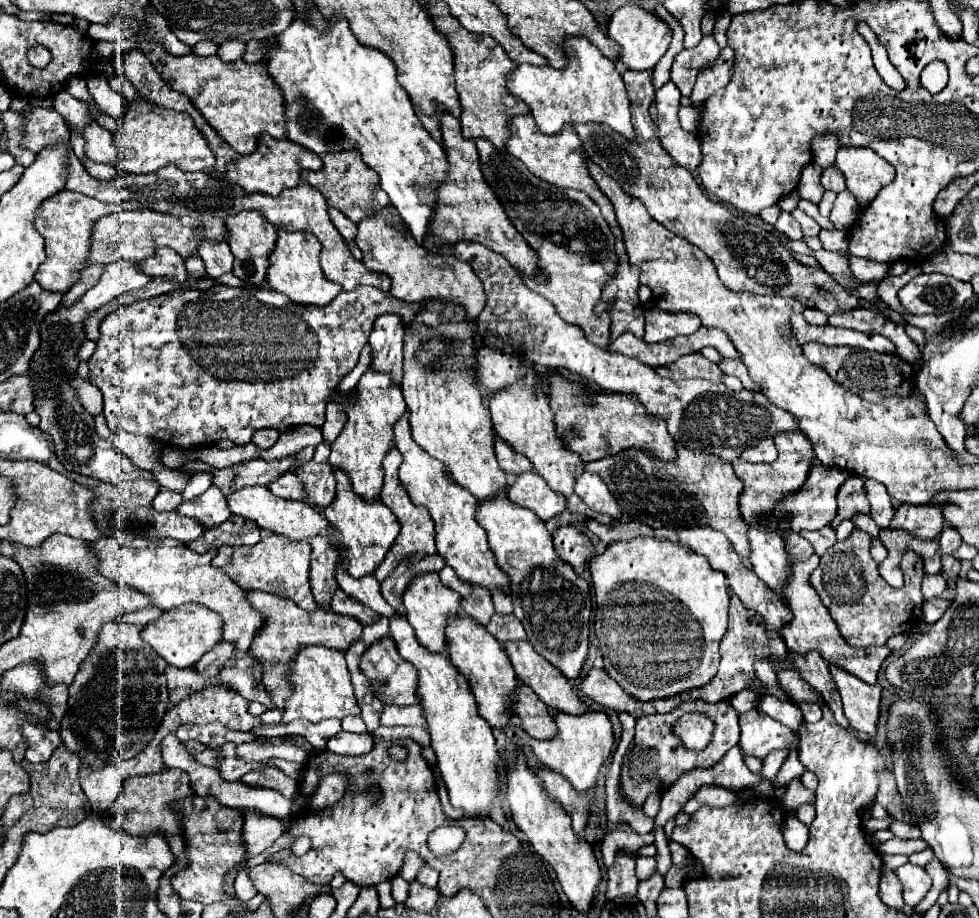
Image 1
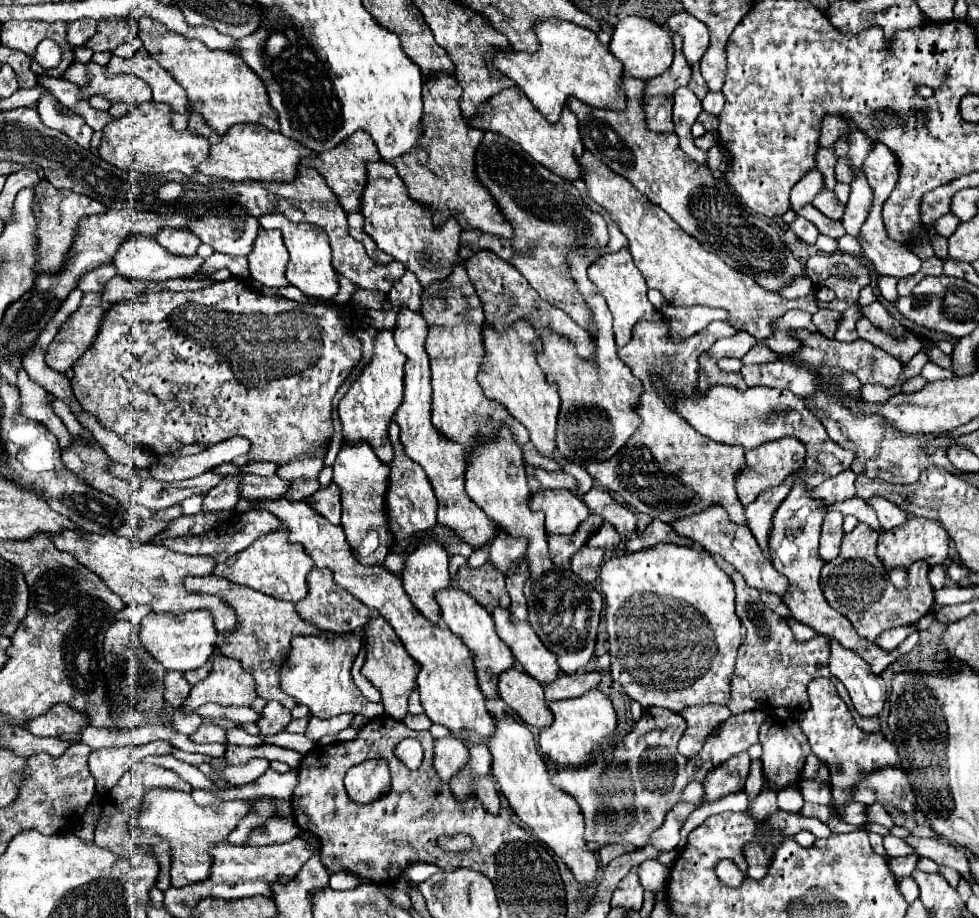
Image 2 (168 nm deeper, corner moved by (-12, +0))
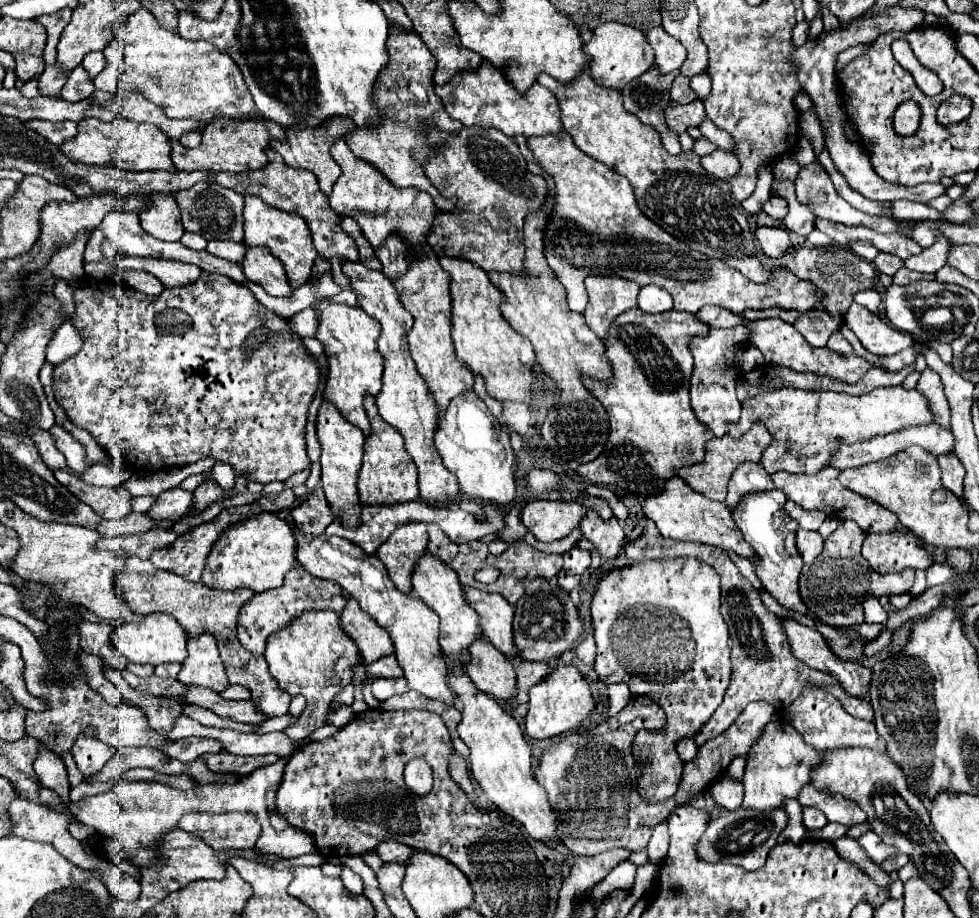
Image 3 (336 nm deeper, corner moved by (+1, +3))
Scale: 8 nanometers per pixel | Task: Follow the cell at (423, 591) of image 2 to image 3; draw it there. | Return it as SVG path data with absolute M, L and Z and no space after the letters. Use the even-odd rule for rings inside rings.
M406 524L398 528L376 552L384 562L390 580L404 594L412 592L412 572L422 554L428 552L428 530L424 524Z

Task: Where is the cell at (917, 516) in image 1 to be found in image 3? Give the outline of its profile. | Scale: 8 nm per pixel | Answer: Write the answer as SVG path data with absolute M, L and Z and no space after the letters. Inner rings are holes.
M904 530L868 534L862 556L878 574L900 572L904 568L926 570L934 562L932 554L920 544L920 538Z

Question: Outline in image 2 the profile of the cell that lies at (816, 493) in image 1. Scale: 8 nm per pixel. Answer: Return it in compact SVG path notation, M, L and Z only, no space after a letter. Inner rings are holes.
M793 483L791 493L785 497L785 501L781 503L781 507L773 513L771 519L771 531L769 531L769 555L771 561L775 565L775 569L787 577L789 581L789 589L785 593L785 605L789 607L789 611L793 613L793 617L809 627L813 627L817 633L827 635L831 639L837 639L843 647L855 651L859 657L863 657L871 671L875 675L879 675L883 669L887 669L893 661L897 661L901 655L909 653L917 641L919 641L919 631L913 631L897 649L893 651L885 651L881 647L877 647L875 643L863 639L861 635L857 635L857 631L853 629L853 625L839 615L837 611L833 611L829 607L829 603L825 603L823 591L819 587L819 573L823 567L823 559L817 555L817 543L819 543L819 531L821 531L821 523L825 517L825 507L827 503L813 503L813 499L809 499L809 495L805 495L805 485L803 483Z

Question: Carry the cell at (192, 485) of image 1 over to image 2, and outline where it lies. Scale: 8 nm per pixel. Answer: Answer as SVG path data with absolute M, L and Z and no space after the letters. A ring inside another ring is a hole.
M195 495L193 499L185 499L185 503L181 503L183 515L199 513L199 511L201 511L201 505L203 505L203 495Z

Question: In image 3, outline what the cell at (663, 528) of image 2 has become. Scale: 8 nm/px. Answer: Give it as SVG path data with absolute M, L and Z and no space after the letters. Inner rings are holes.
M646 520L642 534L636 540L632 540L624 546L624 554L632 562L640 562L642 558L696 556L696 558L704 560L706 564L710 564L722 578L722 616L724 616L724 620L730 628L732 678L730 678L730 686L724 694L724 702L712 714L708 724L704 724L704 728L700 728L700 732L696 732L694 740L696 740L698 746L702 746L706 740L710 740L710 738L722 734L724 730L728 730L730 724L738 718L738 714L746 708L746 704L756 702L756 700L764 700L764 702L772 704L774 708L784 710L792 704L792 700L796 700L800 690L808 684L816 684L816 686L824 688L826 692L834 694L848 714L852 714L856 718L864 718L864 720L874 718L872 706L870 706L868 700L848 696L846 692L842 692L842 686L836 684L836 680L832 676L828 676L824 672L818 672L818 670L812 670L804 662L796 660L796 656L792 656L792 646L788 644L788 636L784 636L784 624L780 624L780 618L776 614L768 612L768 608L762 604L758 592L738 572L738 568L730 560L728 552L724 552L720 548L714 548L714 546L698 544L698 542L664 538L664 536L660 536L660 532L652 524L652 520Z

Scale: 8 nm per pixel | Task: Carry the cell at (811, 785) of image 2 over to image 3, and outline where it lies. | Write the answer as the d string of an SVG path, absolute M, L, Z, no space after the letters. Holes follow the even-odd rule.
M806 784L800 790L798 802L804 804L804 806L820 808L830 822L840 822L840 824L846 824L846 826L854 826L854 824L866 820L864 810L856 802L852 802L848 798L842 798L842 796L830 796L828 792L818 792L810 784Z

